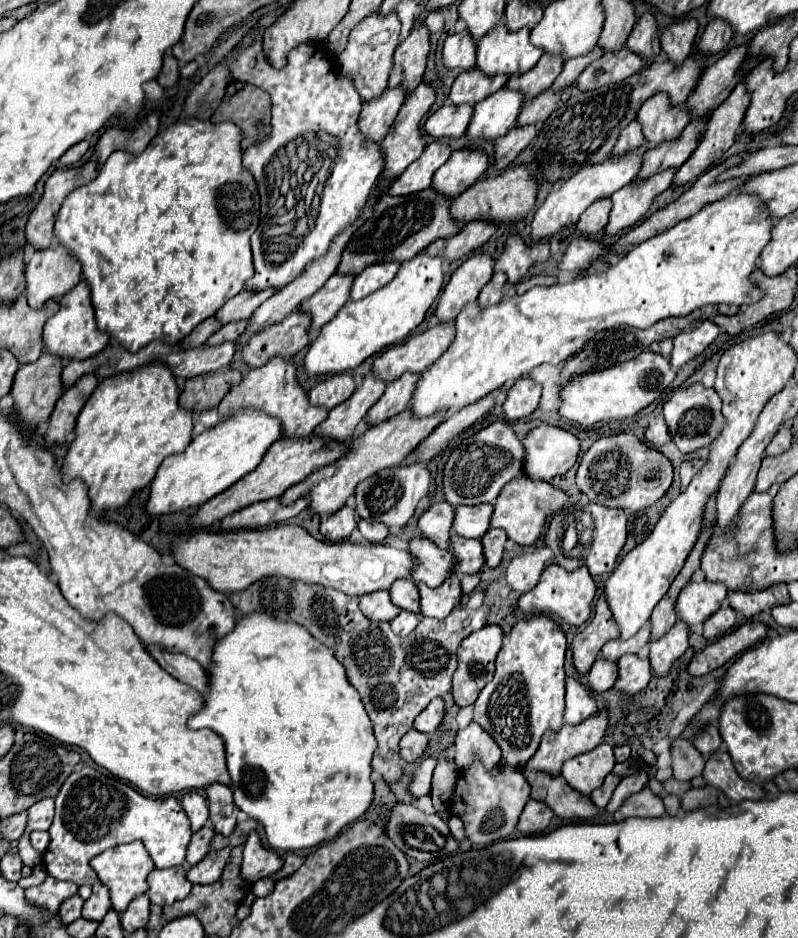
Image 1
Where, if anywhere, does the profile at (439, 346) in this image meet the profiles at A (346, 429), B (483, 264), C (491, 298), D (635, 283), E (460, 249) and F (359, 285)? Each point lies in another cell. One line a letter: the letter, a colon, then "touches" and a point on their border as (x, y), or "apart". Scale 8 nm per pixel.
A: touches (378, 377)
B: touches (445, 322)
C: apart
D: touches (447, 346)
E: apart
F: apart

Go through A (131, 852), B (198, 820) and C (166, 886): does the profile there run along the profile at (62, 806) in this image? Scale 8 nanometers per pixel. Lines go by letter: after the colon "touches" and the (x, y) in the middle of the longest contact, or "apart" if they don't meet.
A: touches (121, 844)
B: touches (187, 816)
C: touches (170, 867)

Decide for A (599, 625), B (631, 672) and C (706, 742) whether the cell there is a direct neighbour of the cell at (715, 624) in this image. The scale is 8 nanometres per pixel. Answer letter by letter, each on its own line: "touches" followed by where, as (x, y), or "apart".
A: apart
B: apart
C: apart

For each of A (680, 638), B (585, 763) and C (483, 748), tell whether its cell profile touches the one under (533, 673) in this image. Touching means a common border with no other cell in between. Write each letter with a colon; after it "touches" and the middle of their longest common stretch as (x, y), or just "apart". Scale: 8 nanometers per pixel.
A: apart
B: apart
C: touches (491, 739)

